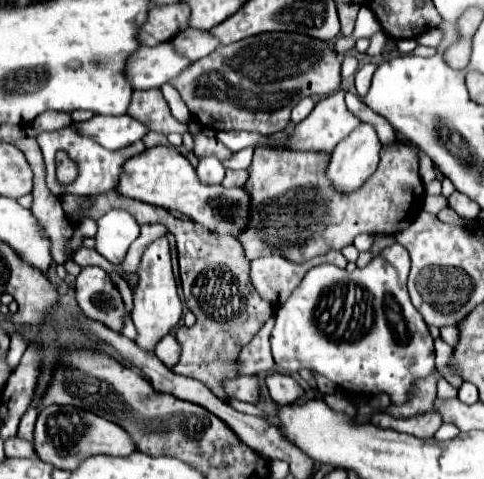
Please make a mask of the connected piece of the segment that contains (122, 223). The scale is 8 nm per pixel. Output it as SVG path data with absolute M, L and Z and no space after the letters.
M115 208L96 220L96 246L94 250L102 254L112 264L120 264L128 252L128 246L138 238L140 226L127 211Z

